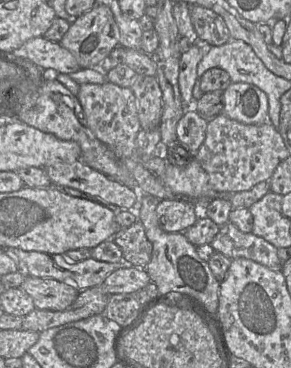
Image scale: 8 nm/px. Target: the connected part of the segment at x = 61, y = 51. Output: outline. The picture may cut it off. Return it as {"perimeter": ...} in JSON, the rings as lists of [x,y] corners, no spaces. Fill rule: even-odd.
{"perimeter":[[[36,37],[23,45],[25,59],[32,62],[39,72],[45,69],[54,69],[59,74],[71,74],[82,67],[74,55],[60,43],[47,40],[45,37]]]}

